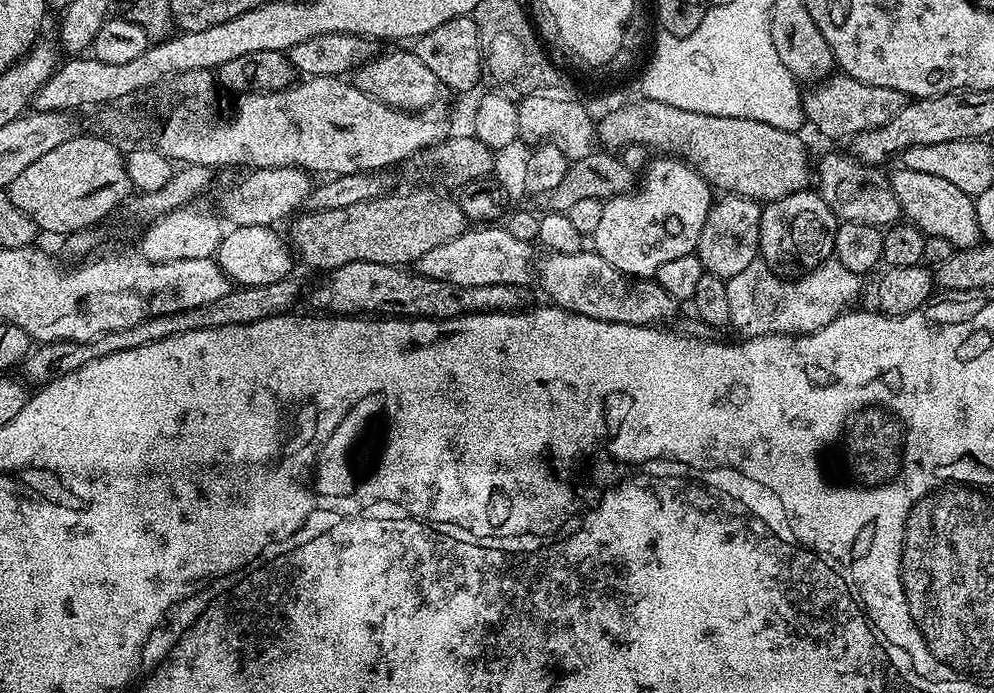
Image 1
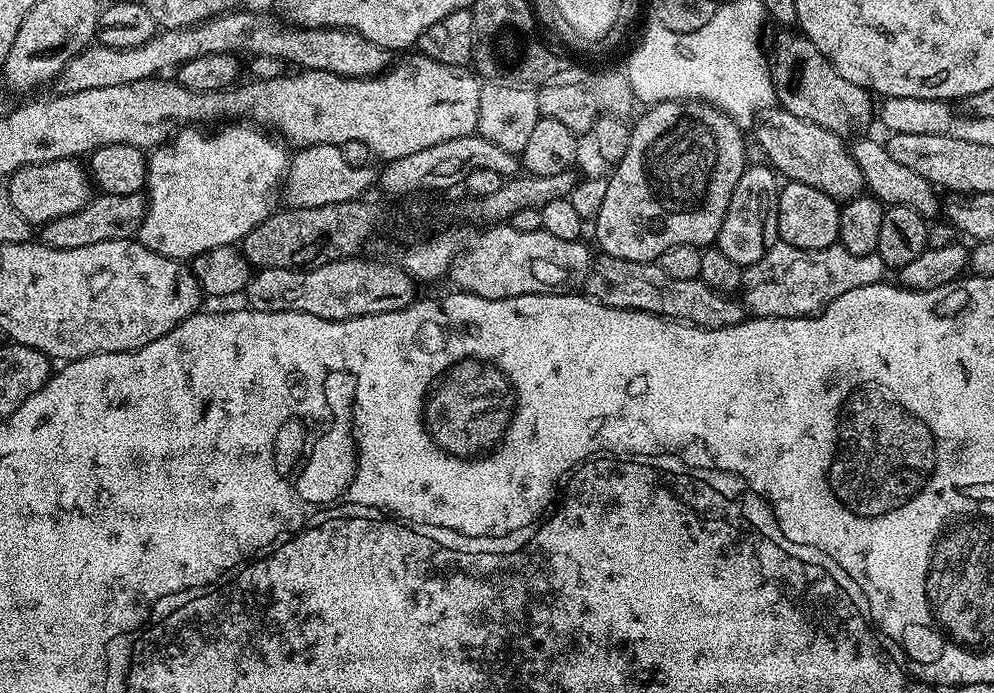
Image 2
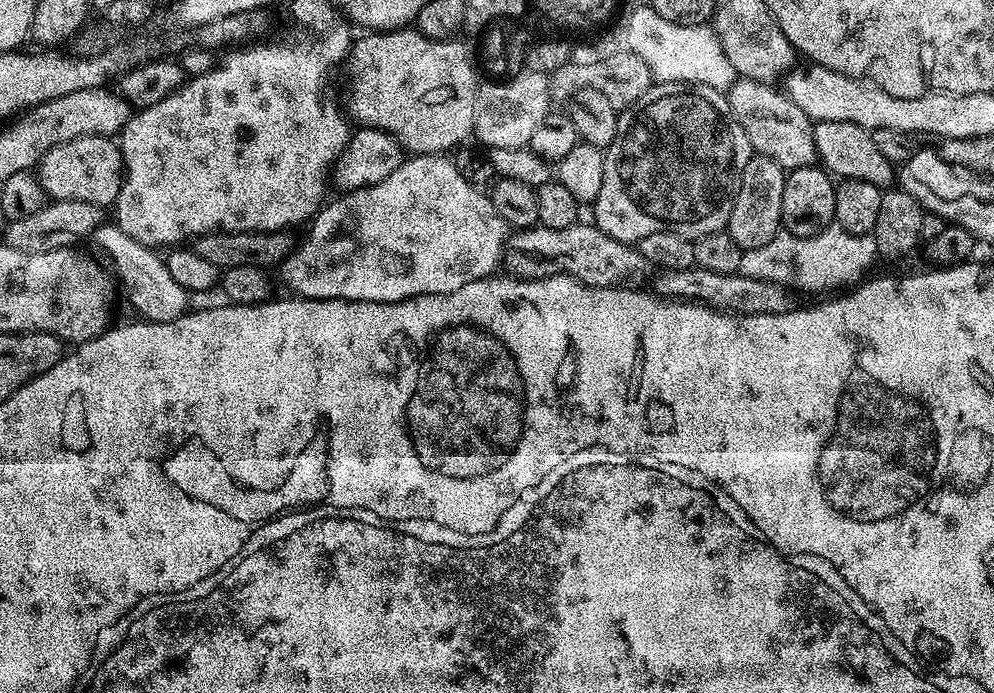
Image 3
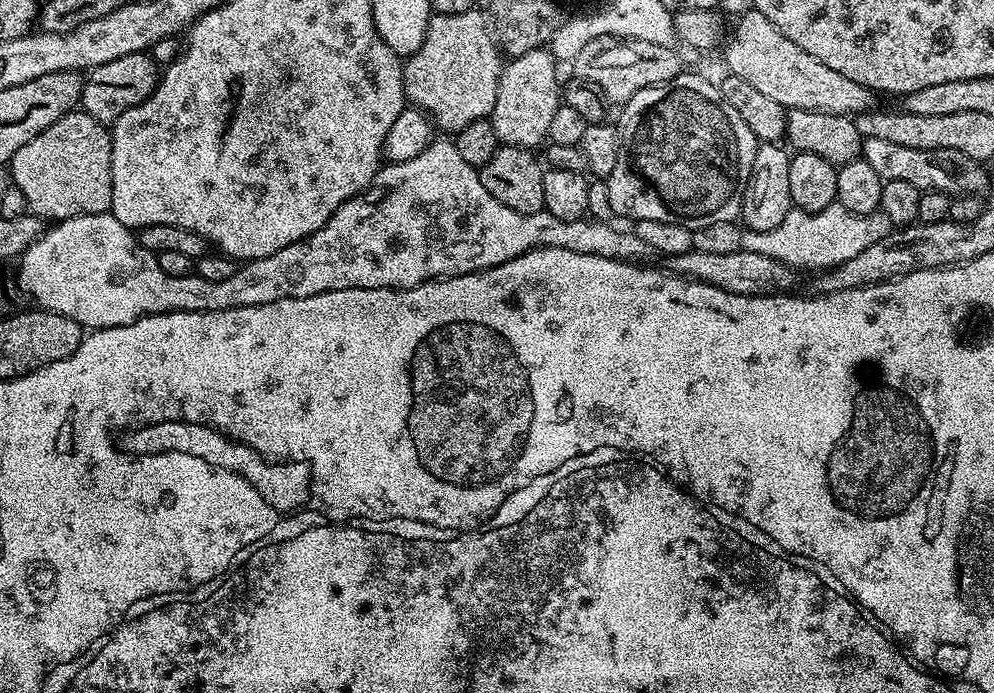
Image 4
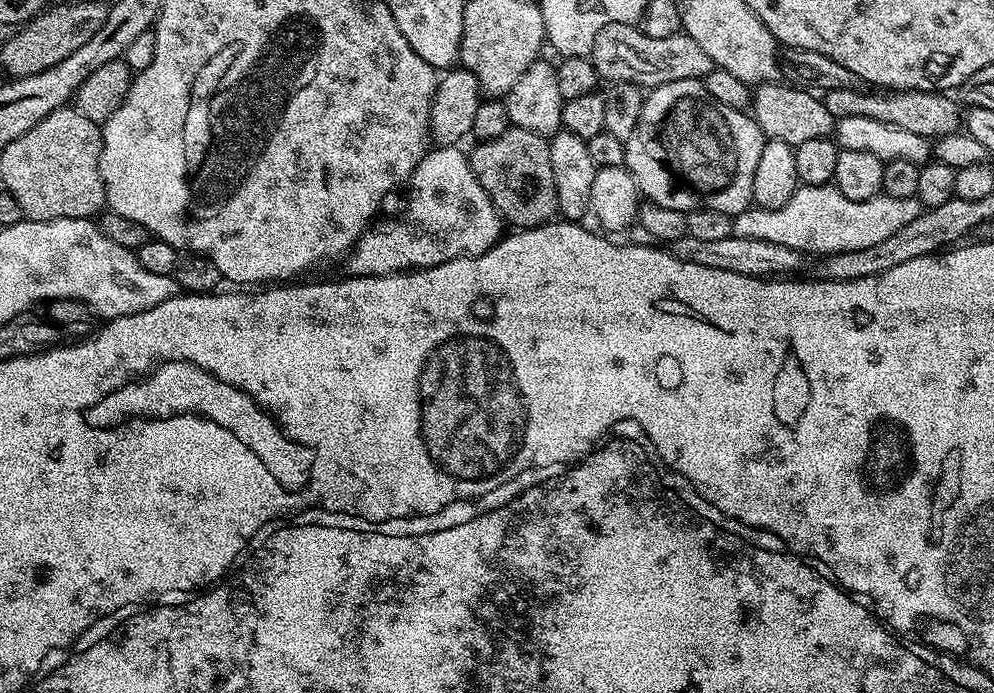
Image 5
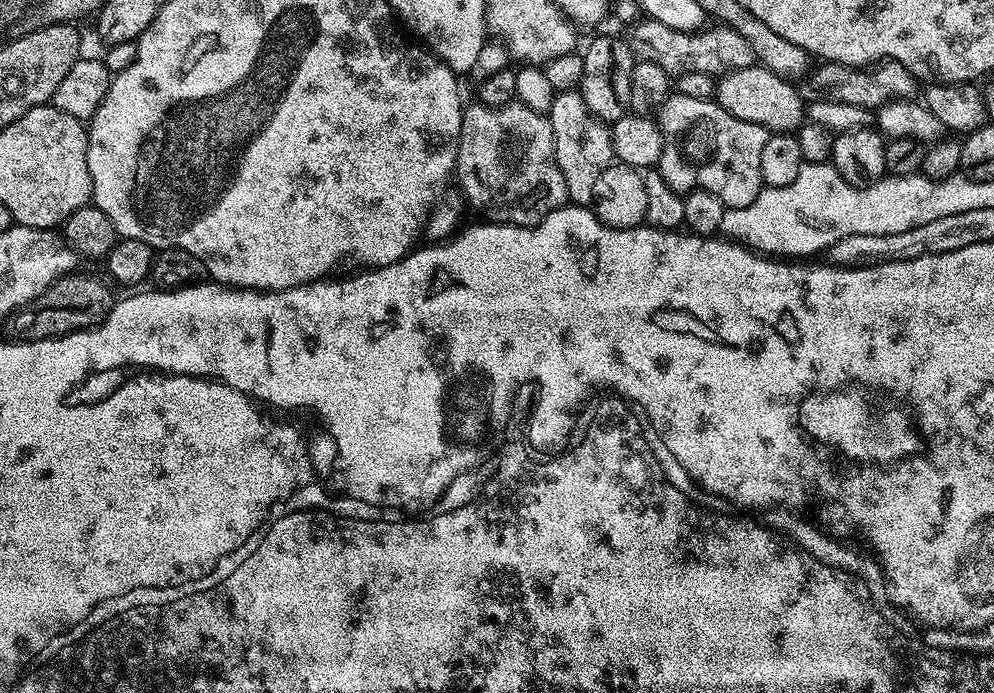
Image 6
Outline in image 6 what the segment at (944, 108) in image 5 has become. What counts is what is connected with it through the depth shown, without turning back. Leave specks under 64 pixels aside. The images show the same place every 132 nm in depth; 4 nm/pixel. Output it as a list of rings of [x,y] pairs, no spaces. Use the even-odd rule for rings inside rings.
[[[883,61],[875,67],[851,68],[845,64],[821,63],[799,81],[798,91],[801,100],[811,102],[847,102],[850,106],[862,106],[878,110],[884,104],[895,100],[911,100],[917,95],[918,81],[902,66],[902,62]],[[821,67],[821,68],[820,68]],[[916,92],[916,94],[915,94]]]

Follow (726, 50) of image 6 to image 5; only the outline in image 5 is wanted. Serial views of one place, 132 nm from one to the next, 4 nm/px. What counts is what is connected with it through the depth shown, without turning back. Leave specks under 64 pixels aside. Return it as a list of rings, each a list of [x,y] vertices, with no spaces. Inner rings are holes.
[[[607,24],[594,38],[592,65],[596,67],[597,77],[608,79],[608,82],[618,84],[638,84],[641,89],[651,90],[660,84],[669,84],[679,80],[698,80],[711,74],[714,67],[710,54],[694,42],[694,38],[683,34],[677,34],[670,38],[654,38],[653,40],[641,32],[639,27],[626,24]]]

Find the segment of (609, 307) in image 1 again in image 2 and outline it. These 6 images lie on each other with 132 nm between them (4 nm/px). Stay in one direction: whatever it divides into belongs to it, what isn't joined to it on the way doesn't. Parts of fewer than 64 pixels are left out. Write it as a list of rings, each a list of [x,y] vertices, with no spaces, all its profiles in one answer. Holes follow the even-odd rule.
[[[597,255],[582,288],[590,299],[602,306],[649,312],[668,320],[683,320],[699,328],[729,328],[746,319],[746,309],[739,299],[706,286],[706,282],[698,278],[670,278],[656,262],[626,262],[626,258]]]

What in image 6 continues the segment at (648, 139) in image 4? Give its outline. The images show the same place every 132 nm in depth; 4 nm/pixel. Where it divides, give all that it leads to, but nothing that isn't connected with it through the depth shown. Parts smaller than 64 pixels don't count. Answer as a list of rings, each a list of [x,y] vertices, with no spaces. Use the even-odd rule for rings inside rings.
[[[679,94],[669,95],[658,109],[662,152],[658,171],[675,192],[687,194],[706,190],[722,201],[725,208],[750,206],[765,187],[762,178],[762,146],[769,138],[767,128],[742,122],[715,99],[703,100]]]

